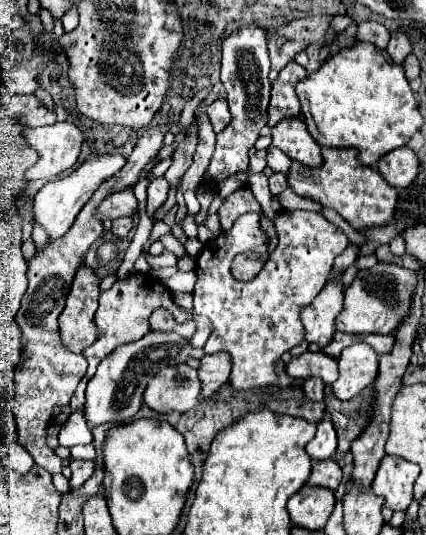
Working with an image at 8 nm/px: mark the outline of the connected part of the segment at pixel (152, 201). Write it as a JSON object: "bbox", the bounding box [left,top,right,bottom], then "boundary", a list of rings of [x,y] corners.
{"bbox":[147,178,169,218],"boundary":[[[155,178],[155,180],[151,180],[151,184],[149,184],[149,188],[147,188],[147,196],[149,196],[147,214],[149,214],[151,218],[155,216],[155,212],[157,212],[161,204],[165,202],[167,190],[169,190],[169,182],[165,182],[165,178]]]}

